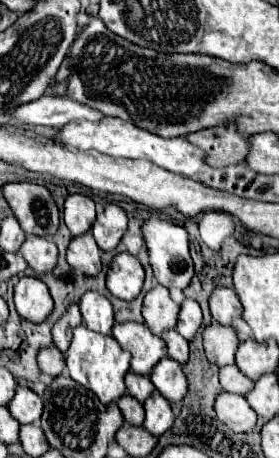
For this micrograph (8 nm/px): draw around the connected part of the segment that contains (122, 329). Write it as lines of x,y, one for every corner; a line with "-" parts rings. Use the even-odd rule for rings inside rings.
125,322
113,326
113,338
121,344
123,350
131,354
131,370
143,376
149,376
153,366
167,356
165,342
151,334
145,324

